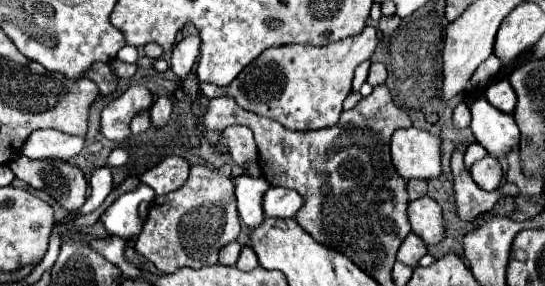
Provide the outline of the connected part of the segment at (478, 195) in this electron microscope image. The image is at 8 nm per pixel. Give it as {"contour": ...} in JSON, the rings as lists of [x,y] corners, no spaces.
{"contour":[[[462,141],[460,147],[454,149],[450,165],[452,165],[452,175],[454,175],[454,193],[456,193],[456,207],[458,215],[462,221],[472,221],[480,213],[490,211],[492,205],[498,201],[498,193],[488,193],[482,191],[470,177],[470,171],[464,165],[464,153],[470,143]]]}

